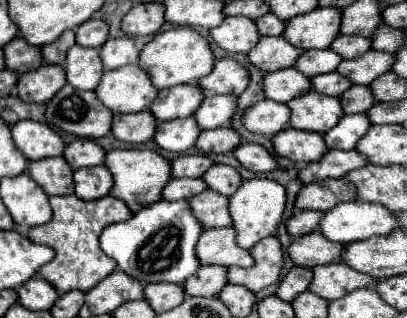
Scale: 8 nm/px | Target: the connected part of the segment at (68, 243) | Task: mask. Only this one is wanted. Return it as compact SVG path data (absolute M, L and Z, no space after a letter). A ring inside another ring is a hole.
M51 196L49 202L53 208L51 222L29 230L29 238L33 242L47 244L57 252L55 258L39 270L39 274L49 284L53 284L59 292L69 292L75 288L89 292L97 282L107 278L117 268L117 262L113 262L107 254L103 254L103 250L99 246L101 230L113 222L129 220L131 210L127 208L127 204L123 200L113 198L113 196L105 196L101 200L89 200L89 202L81 200L77 196ZM83 276L93 276L93 278L83 280Z

